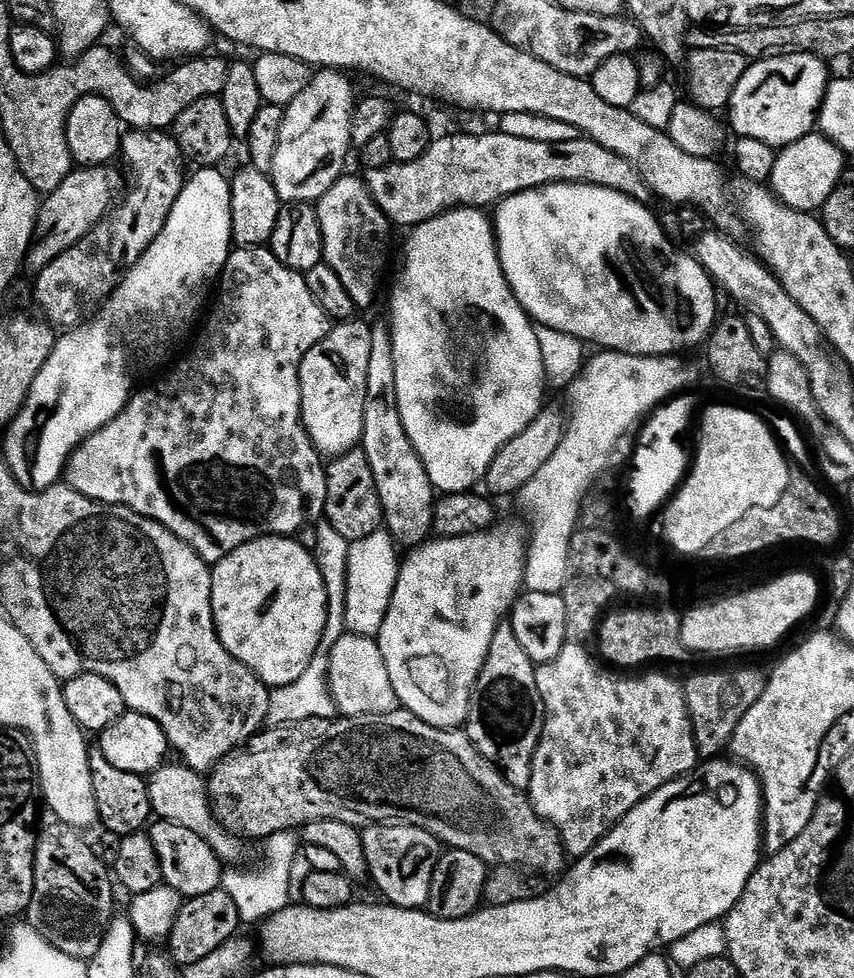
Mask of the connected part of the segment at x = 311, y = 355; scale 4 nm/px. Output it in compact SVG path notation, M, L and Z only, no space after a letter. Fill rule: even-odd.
M349 318L337 323L302 358L300 367L300 418L304 429L324 458L345 456L363 441L362 422L366 414L366 373L370 371L370 350L372 349L372 329L360 320Z

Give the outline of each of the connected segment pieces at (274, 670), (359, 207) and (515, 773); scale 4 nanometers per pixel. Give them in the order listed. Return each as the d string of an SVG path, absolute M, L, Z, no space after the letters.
M259 536L258 539L246 542L235 548L230 554L226 554L226 558L222 558L212 568L212 617L216 623L216 633L220 635L222 646L226 646L226 650L230 650L230 654L234 654L234 658L238 658L238 662L246 665L262 683L268 685L272 690L290 686L294 682L298 682L298 678L302 678L302 674L306 674L310 662L321 651L324 627L328 617L328 595L322 574L316 565L315 555L309 549L307 552L298 541L299 539L286 536Z
M350 174L336 180L325 196L315 202L314 209L323 263L328 264L338 278L342 278L342 286L346 286L346 294L350 294L357 309L370 307L380 292L380 279L388 264L390 221L387 214L380 209L367 183L361 177L359 180Z
M501 626L494 634L490 650L486 654L486 662L482 666L480 676L476 680L476 687L472 689L472 703L470 705L470 719L467 721L467 735L476 745L481 756L489 764L496 765L503 772L504 777L521 790L527 790L532 777L532 759L536 753L538 742L542 738L544 729L544 704L538 694L538 682L536 681L537 665L522 650L518 638L514 638L514 630L511 626Z

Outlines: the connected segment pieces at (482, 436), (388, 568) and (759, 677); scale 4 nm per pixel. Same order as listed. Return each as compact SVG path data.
M471 206L449 208L447 212L440 213L433 220L427 220L425 224L417 224L407 233L407 236L408 245L404 248L404 269L401 270L400 277L392 288L392 320L390 319L398 410L402 414L402 426L406 426L407 437L410 438L414 450L420 455L420 461L424 463L424 469L433 487L439 493L447 495L469 493L482 482L496 455L516 435L527 430L541 409L545 407L546 379L542 351L539 350L533 321L518 302L516 295L512 293L506 274L502 270L500 251L496 249L496 230L487 211Z
M384 530L349 543L344 627L351 635L379 637L382 622L386 622L386 614L392 605L392 596L396 593L402 563L401 557L396 557L396 549L396 540Z
M740 668L737 672L708 672L705 676L692 676L683 681L692 733L696 736L696 750L701 757L719 757L729 747L735 728L754 702L762 698L765 681L765 673L755 672L752 668Z

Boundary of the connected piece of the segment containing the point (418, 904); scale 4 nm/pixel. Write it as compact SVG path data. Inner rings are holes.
M381 822L365 827L362 832L362 851L366 872L372 875L376 888L381 892L383 899L389 904L402 908L423 909L430 898L430 886L434 878L436 863L442 855L442 845L432 833L425 828L417 828L415 824L407 822Z

